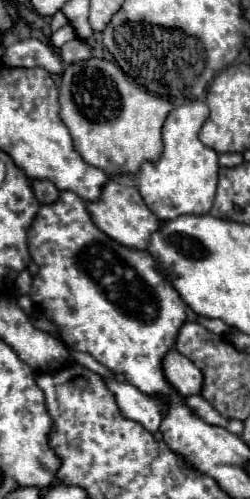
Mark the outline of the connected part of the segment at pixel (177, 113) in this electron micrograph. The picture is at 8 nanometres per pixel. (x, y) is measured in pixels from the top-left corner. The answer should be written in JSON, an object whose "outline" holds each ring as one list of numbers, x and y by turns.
{"outline":[[191,100,173,108,163,124,163,152,155,162,143,162,139,170,139,194,159,220,173,220,183,214,207,214,217,188,217,152,199,140,199,130,209,118,205,102]]}

